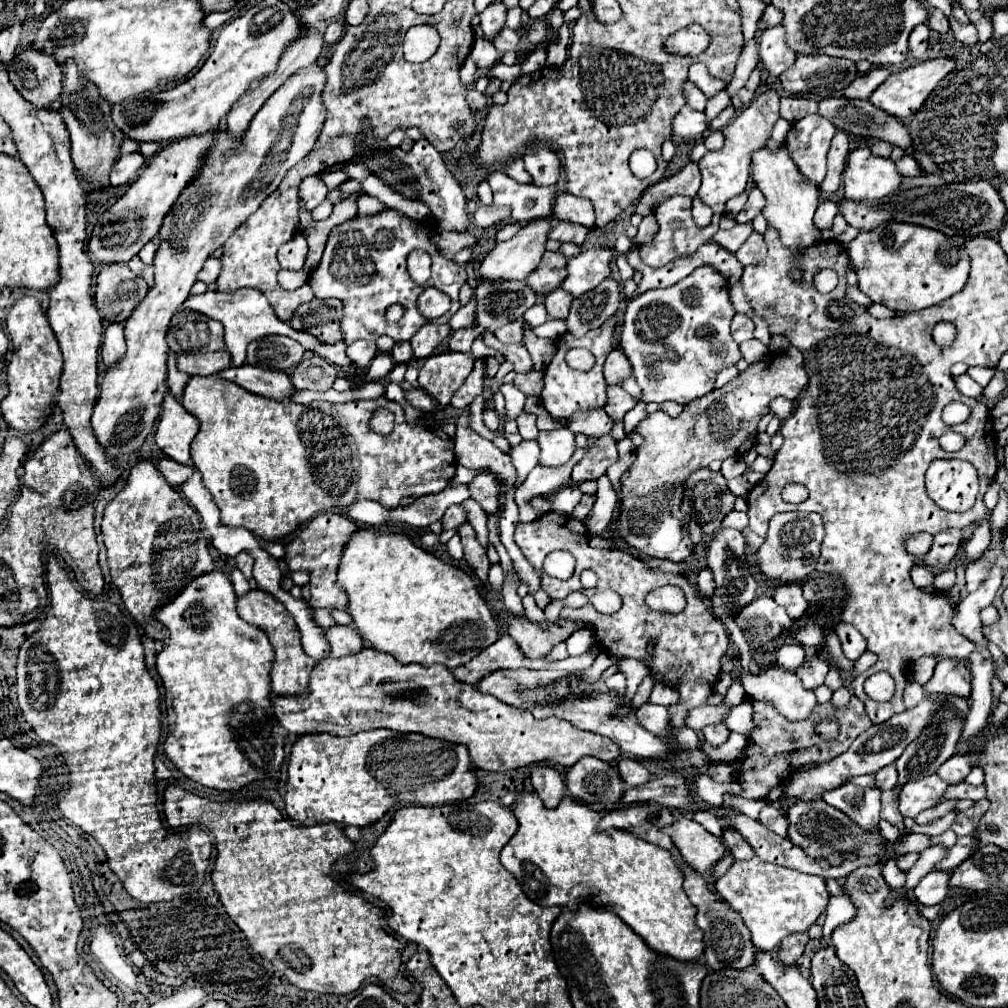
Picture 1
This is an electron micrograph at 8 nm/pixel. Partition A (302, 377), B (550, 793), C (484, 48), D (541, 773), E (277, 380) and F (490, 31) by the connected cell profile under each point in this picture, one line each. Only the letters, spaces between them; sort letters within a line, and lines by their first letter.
A
B D
C
E
F

